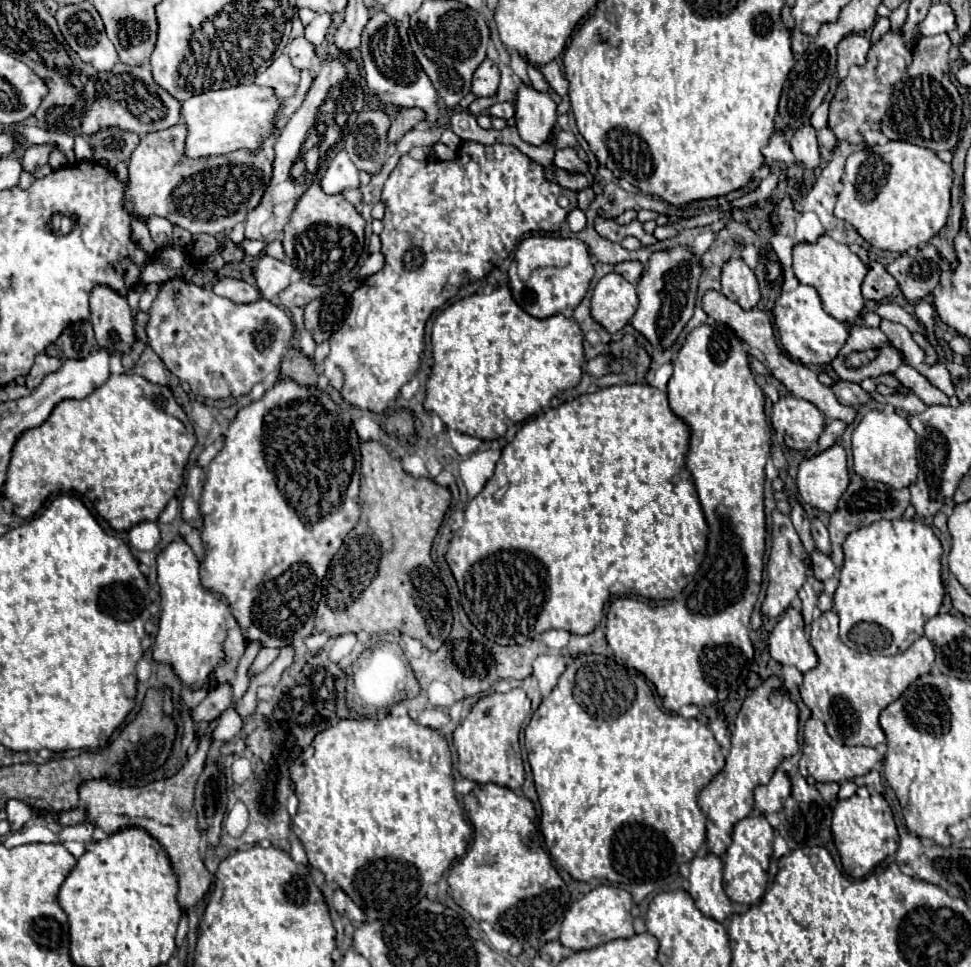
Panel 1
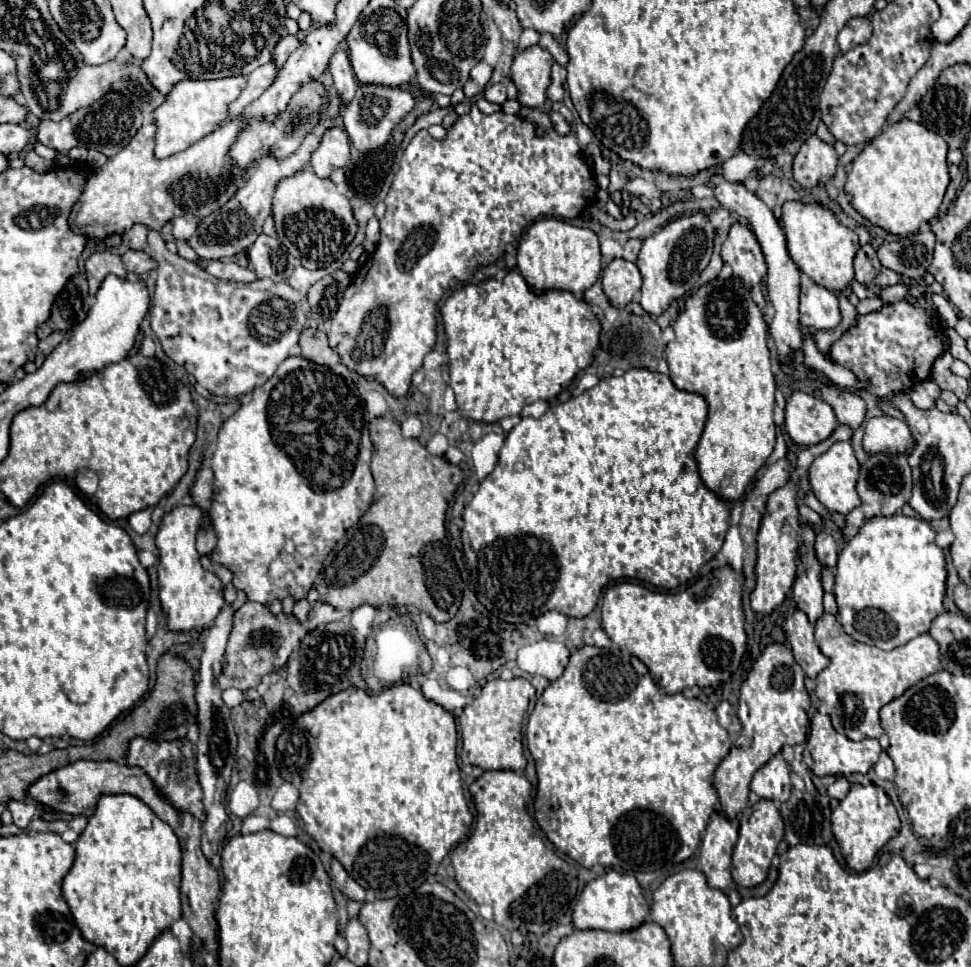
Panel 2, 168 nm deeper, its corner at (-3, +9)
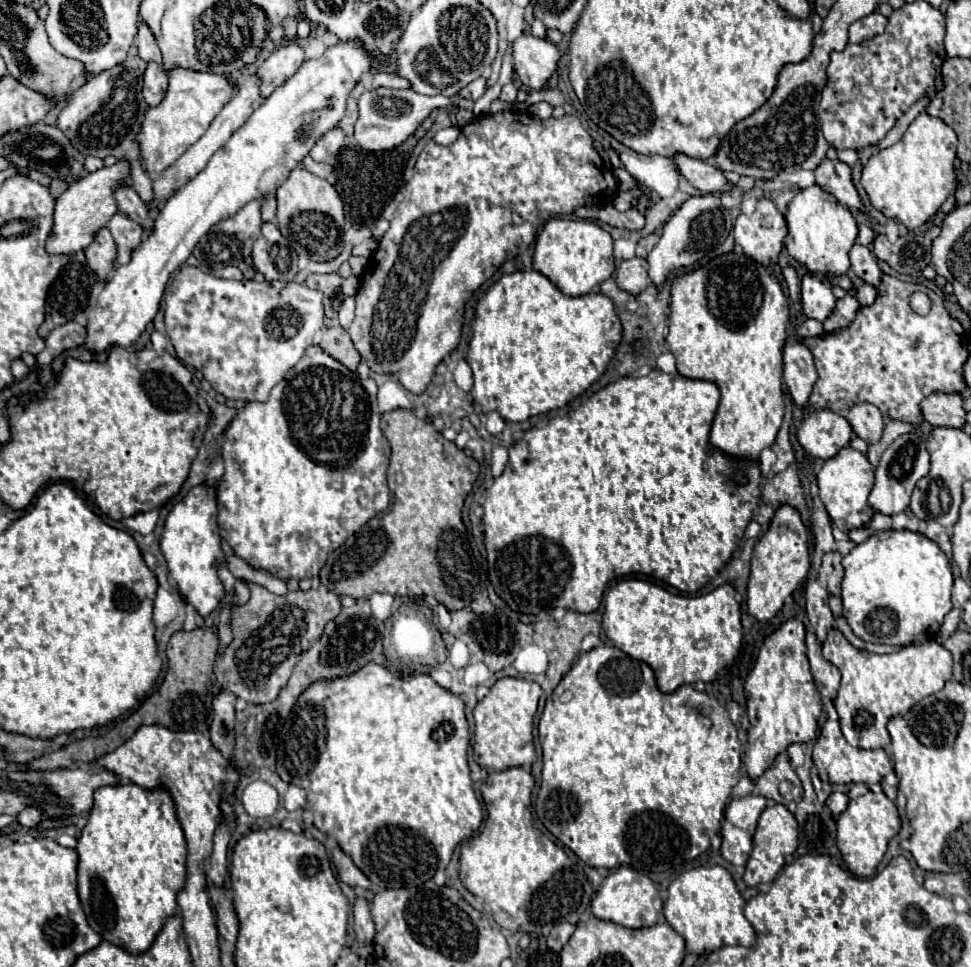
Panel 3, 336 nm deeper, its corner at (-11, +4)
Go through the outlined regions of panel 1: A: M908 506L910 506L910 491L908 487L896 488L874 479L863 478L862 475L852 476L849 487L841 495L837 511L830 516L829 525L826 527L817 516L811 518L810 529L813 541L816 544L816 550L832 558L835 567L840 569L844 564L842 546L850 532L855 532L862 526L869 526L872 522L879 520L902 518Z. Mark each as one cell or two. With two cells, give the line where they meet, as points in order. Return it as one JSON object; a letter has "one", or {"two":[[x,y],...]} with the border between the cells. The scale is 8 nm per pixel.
{"A":{"two":[[827,526],[831,550],[830,557]]}}

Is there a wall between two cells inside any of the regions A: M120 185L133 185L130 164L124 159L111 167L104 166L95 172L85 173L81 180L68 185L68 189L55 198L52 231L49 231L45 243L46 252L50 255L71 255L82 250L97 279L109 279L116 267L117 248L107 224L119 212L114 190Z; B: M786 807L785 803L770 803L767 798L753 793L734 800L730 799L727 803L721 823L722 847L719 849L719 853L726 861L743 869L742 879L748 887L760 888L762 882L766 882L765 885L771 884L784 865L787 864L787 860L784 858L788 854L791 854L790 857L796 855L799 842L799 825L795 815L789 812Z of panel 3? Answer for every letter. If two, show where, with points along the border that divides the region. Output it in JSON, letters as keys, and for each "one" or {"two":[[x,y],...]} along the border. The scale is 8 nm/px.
{"A":{"two":[[106,226],[104,225],[93,236],[92,241],[84,250]]},"B":{"two":[[770,803],[757,819],[752,836],[752,848],[743,868]]}}

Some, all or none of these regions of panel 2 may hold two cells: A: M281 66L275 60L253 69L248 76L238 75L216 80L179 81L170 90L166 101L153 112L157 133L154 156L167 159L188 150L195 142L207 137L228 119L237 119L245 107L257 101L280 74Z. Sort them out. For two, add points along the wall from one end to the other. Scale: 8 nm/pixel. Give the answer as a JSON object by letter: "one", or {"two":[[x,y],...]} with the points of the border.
{"A":{"two":[[246,76],[245,86],[228,107],[228,118]]}}

